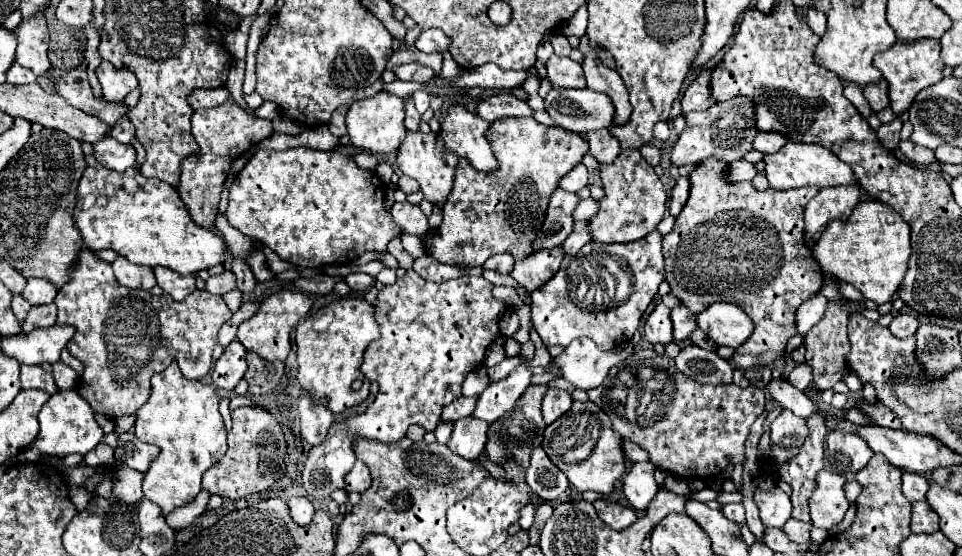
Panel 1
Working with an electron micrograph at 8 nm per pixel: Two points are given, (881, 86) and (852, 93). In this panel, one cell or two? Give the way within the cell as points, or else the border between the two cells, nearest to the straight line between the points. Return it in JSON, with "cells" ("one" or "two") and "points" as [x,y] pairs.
{"cells":"two","points":[[862,89],[866,101],[869,103],[869,106],[871,107],[871,110],[874,113]]}

